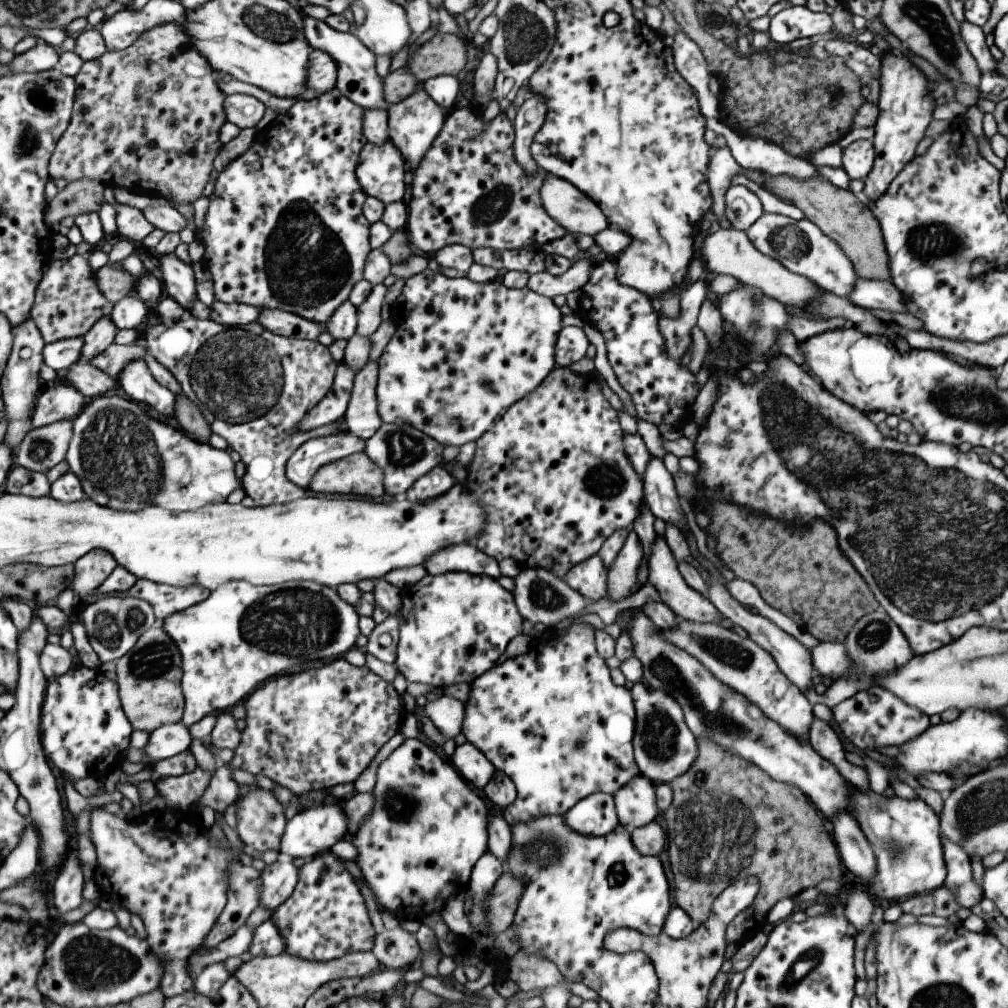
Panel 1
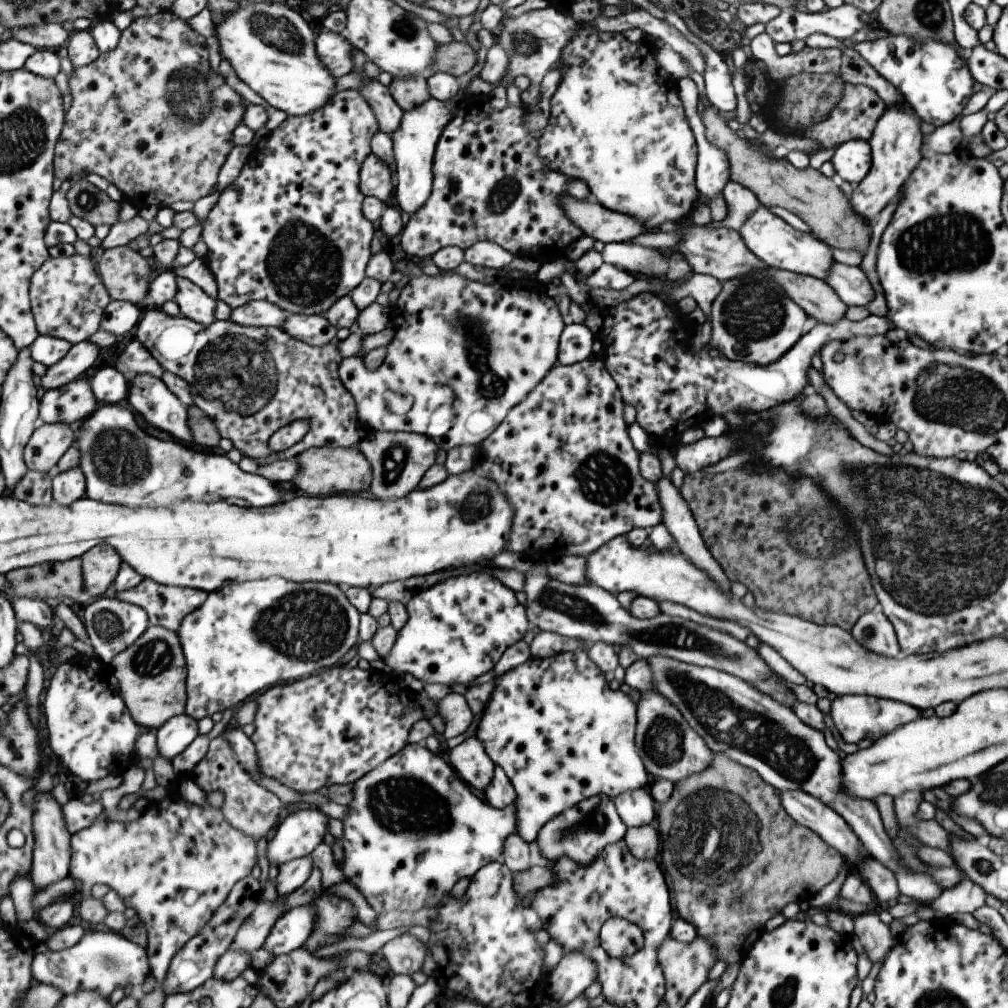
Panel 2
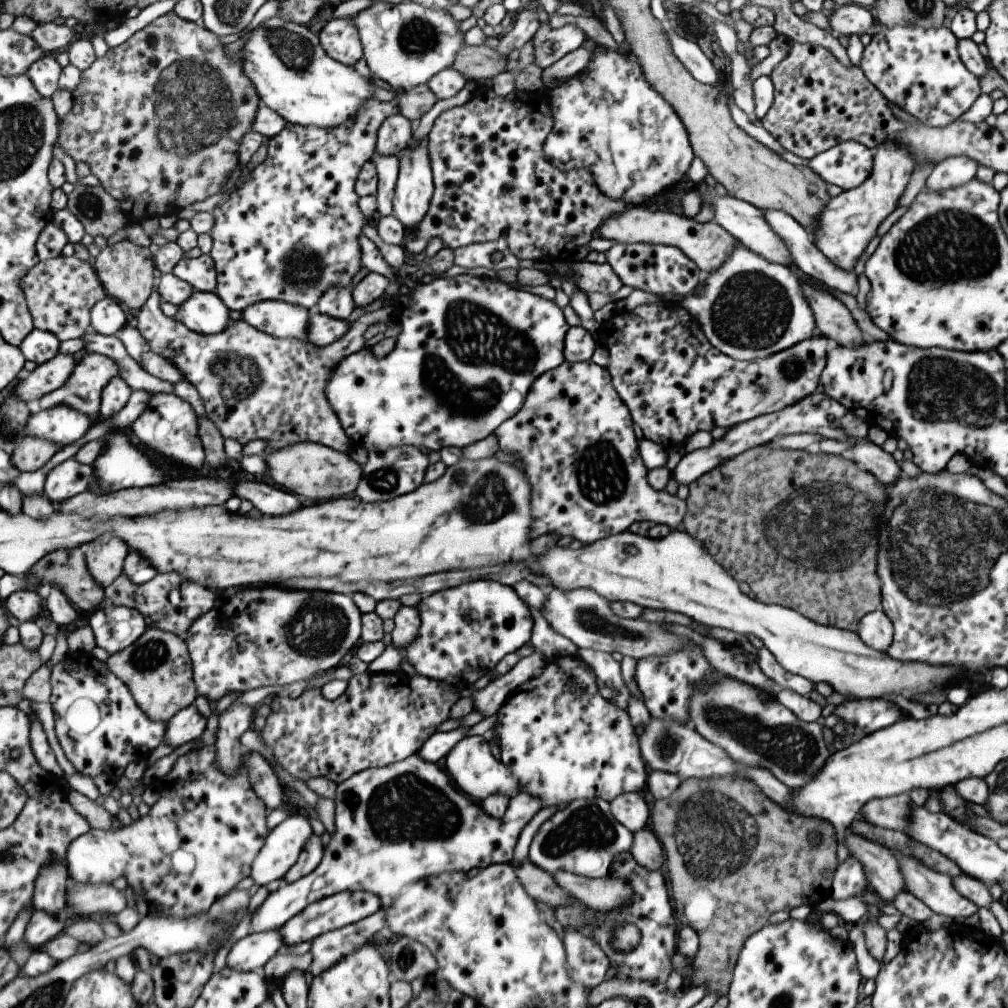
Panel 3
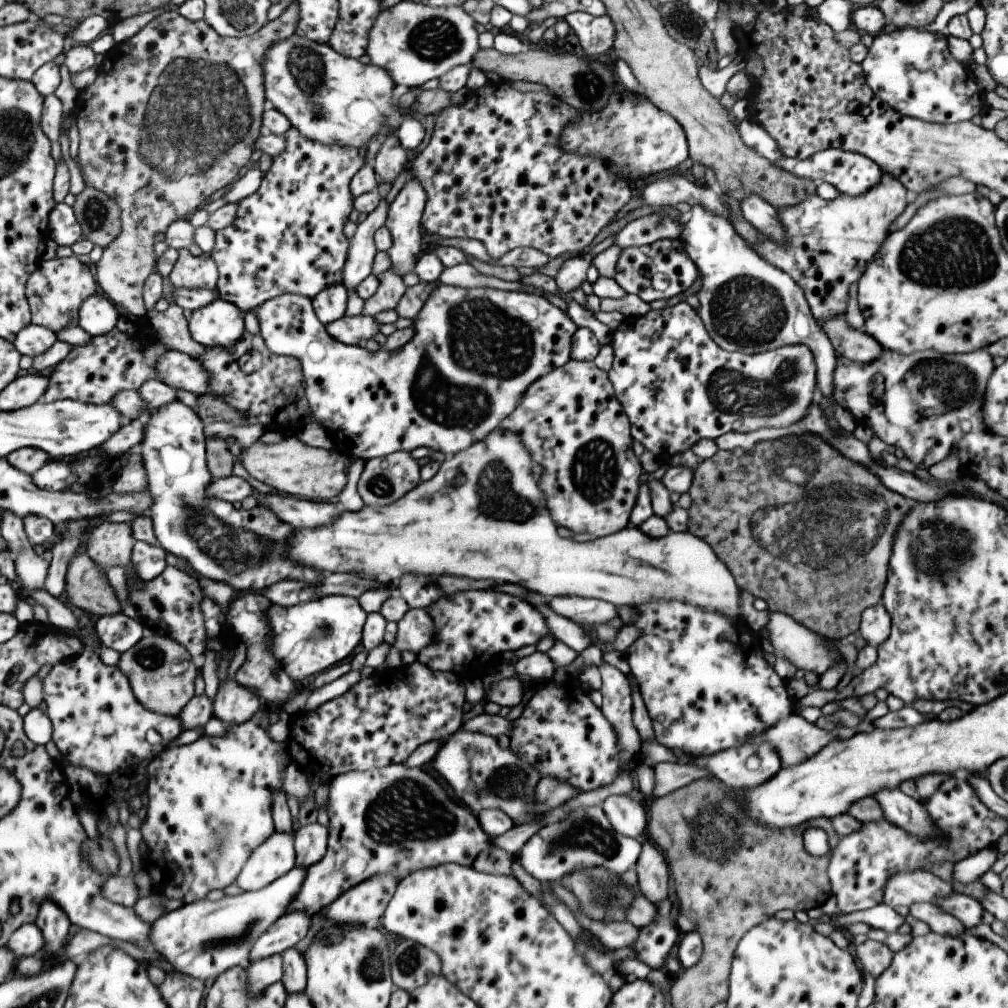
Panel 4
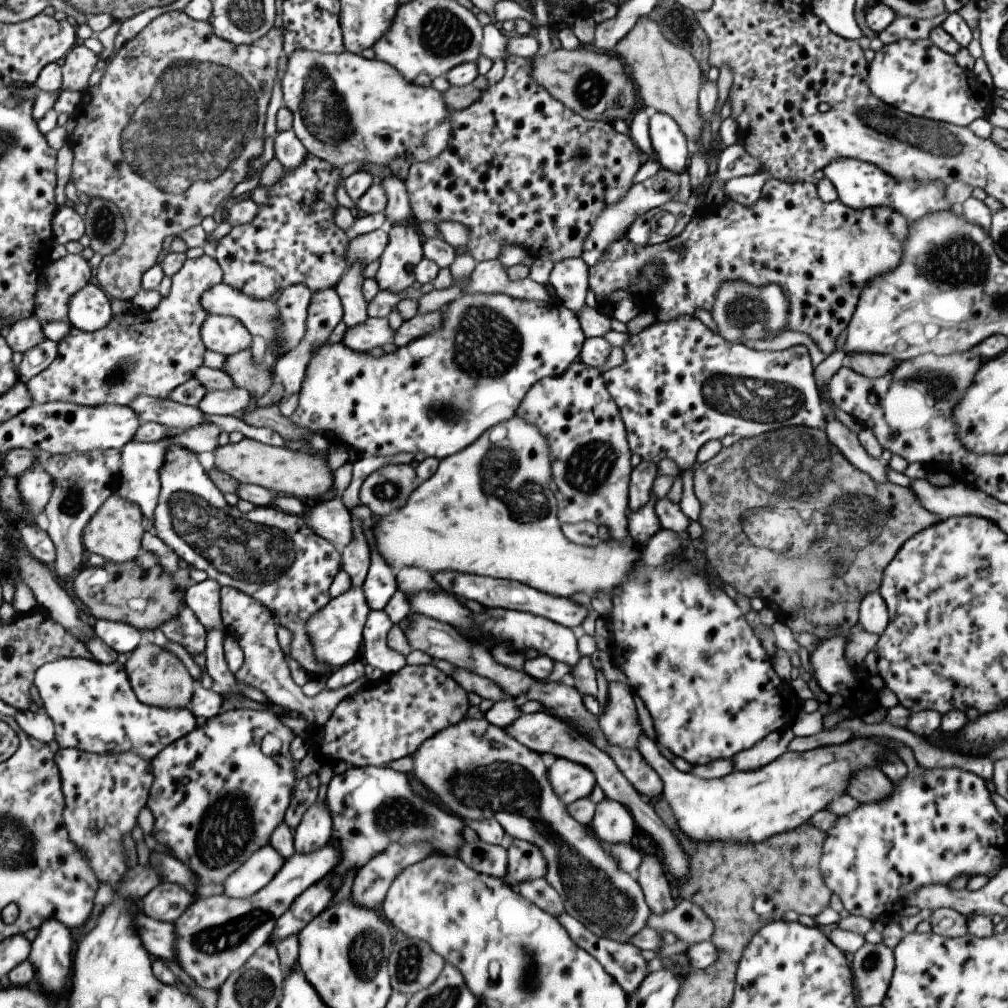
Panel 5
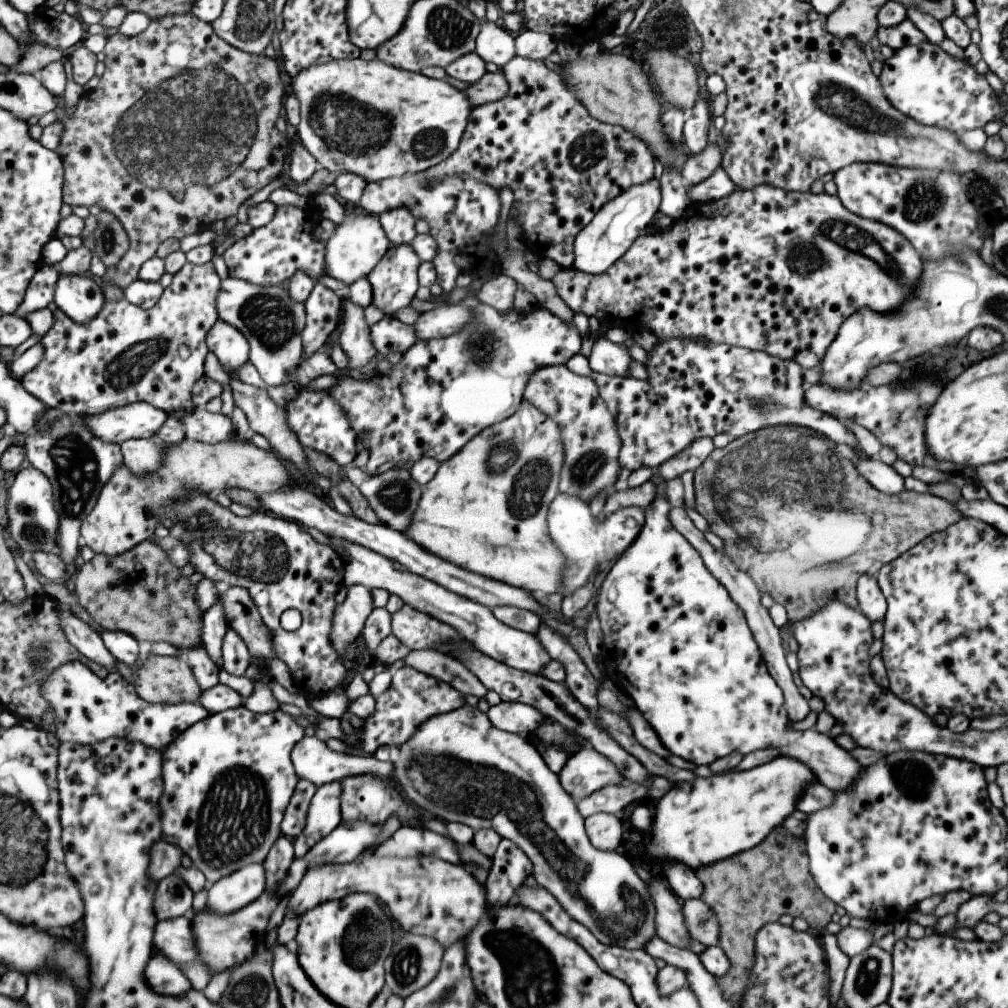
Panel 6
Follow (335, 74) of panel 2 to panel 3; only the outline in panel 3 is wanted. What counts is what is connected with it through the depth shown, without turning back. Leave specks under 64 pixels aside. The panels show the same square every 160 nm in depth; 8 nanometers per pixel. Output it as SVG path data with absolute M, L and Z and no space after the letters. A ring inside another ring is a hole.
M330 19L317 35L329 58L345 66L352 67L362 57L362 46L350 19Z

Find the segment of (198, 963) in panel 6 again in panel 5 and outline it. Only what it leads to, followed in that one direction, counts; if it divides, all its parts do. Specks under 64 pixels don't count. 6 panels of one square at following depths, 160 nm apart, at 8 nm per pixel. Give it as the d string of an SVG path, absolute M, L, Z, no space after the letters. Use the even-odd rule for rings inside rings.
M137 911L132 924L141 946L148 952L151 959L165 959L176 962L174 958L174 930L171 923L155 920Z

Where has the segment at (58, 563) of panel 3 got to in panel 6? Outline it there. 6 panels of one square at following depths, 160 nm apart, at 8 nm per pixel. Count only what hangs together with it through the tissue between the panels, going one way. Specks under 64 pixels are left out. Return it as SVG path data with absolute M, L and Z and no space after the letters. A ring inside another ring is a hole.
M149 539L141 541L118 557L94 554L91 561L79 564L75 578L71 578L73 593L77 602L87 614L105 630L123 631L137 640L149 642L167 641L184 652L200 644L202 612L194 599L195 587L179 575L178 568L168 559L166 553Z

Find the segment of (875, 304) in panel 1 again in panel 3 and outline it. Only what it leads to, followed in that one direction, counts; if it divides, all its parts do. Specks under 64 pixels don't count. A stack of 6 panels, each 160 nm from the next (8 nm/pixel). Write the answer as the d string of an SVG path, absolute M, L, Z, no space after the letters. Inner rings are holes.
M766 210L764 214L766 223L772 228L774 233L777 233L786 244L792 256L792 262L803 272L807 277L825 284L829 289L835 292L843 292L843 294L851 294L855 296L853 290L857 288L857 276L853 270L843 270L841 267L835 266L811 241L809 232L805 230L794 218L785 214L782 210Z

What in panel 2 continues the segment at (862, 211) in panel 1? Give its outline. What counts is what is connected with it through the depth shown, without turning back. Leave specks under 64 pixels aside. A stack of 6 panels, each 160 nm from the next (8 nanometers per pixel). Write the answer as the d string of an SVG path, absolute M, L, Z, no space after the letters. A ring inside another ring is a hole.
M709 104L702 114L699 115L704 126L704 135L707 142L725 152L729 163L730 180L736 183L741 183L746 186L758 198L758 201L765 208L771 206L780 206L795 214L809 227L810 232L821 239L826 245L831 248L839 248L839 250L857 250L859 254L864 255L870 243L870 226L866 223L863 217L860 217L851 206L847 198L847 191L841 191L837 185L837 181L827 178L821 174L821 171L807 167L805 170L796 169L787 160L783 158L769 157L764 155L758 149L753 149L745 138L738 138L725 123L725 120L719 118L717 110Z

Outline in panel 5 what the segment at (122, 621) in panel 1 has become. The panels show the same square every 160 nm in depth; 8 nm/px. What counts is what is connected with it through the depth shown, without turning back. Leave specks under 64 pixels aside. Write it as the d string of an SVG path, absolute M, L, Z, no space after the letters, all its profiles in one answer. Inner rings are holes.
M96 619L92 630L93 634L97 635L117 654L125 654L125 652L130 653L139 645L140 631L133 625L124 622Z

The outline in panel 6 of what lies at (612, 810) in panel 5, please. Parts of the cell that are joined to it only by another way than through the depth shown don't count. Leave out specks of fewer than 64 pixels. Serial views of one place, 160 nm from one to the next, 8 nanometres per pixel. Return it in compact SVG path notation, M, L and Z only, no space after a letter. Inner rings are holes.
M597 813L584 820L584 829L589 842L600 851L615 851L621 848L622 817L609 813Z

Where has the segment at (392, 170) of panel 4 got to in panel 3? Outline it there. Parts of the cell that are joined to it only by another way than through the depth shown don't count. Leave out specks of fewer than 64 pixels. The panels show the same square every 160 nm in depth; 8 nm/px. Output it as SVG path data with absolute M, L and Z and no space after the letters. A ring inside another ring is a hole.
M401 113L386 116L376 130L375 153L381 156L398 156L400 150L412 138L414 125Z

